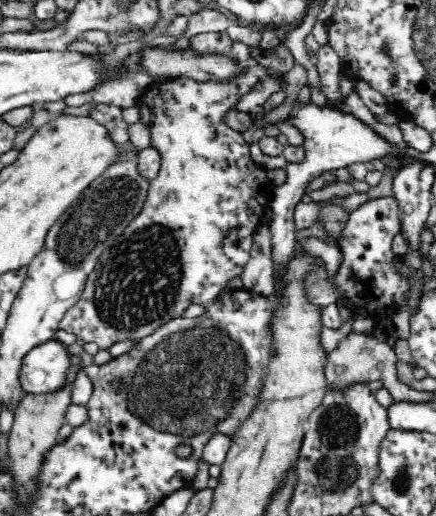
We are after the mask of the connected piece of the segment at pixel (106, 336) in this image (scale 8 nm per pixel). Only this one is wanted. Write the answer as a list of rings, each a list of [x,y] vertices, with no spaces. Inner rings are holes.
[[[226,30],[190,35],[188,43],[188,49],[192,52],[192,56],[212,56],[212,58],[216,58],[216,60],[218,58],[220,58],[220,60],[224,58],[224,60],[228,60],[230,64],[234,64],[234,73],[228,75],[225,80],[214,77],[212,79],[204,79],[204,81],[198,81],[187,73],[180,73],[180,75],[176,75],[176,77],[154,80],[152,85],[149,85],[139,94],[138,100],[136,101],[136,107],[138,107],[140,111],[139,123],[142,123],[142,125],[150,131],[150,149],[154,149],[160,157],[161,165],[159,175],[154,181],[149,182],[149,191],[140,213],[138,213],[125,227],[122,235],[117,239],[113,247],[107,249],[106,252],[100,255],[94,271],[87,277],[82,297],[73,308],[70,308],[64,314],[64,317],[59,323],[59,329],[64,329],[64,331],[68,333],[74,333],[76,337],[83,339],[85,343],[97,343],[101,349],[108,350],[117,341],[140,340],[150,335],[158,326],[164,325],[166,322],[184,315],[186,308],[190,307],[192,303],[194,303],[194,305],[204,306],[211,303],[212,299],[217,295],[227,290],[228,283],[233,279],[240,278],[245,266],[248,265],[248,261],[250,261],[250,257],[252,257],[252,247],[256,244],[257,233],[261,225],[265,223],[265,212],[270,207],[270,200],[278,188],[278,185],[270,183],[267,170],[259,168],[252,160],[252,155],[250,153],[251,145],[244,141],[244,135],[226,125],[226,115],[228,115],[230,111],[240,112],[237,106],[239,101],[242,101],[243,97],[246,97],[254,90],[261,88],[266,82],[276,82],[276,84],[280,86],[280,89],[285,89],[286,85],[288,85],[286,73],[280,73],[280,71],[276,71],[276,69],[272,69],[272,67],[262,65],[262,63],[252,55],[250,46],[240,41],[234,41]]]

